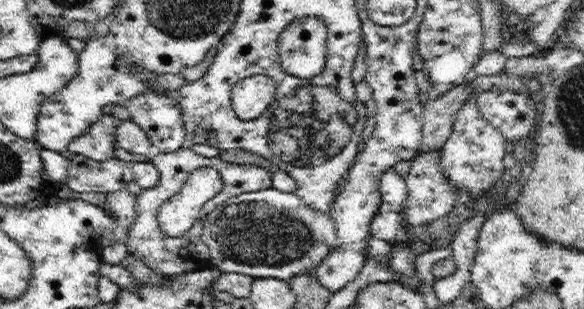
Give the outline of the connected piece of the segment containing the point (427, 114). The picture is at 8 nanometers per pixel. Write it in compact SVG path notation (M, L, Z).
M469 84L461 85L437 99L425 99L422 109L422 138L418 153L440 151L452 130L463 102L473 95Z

